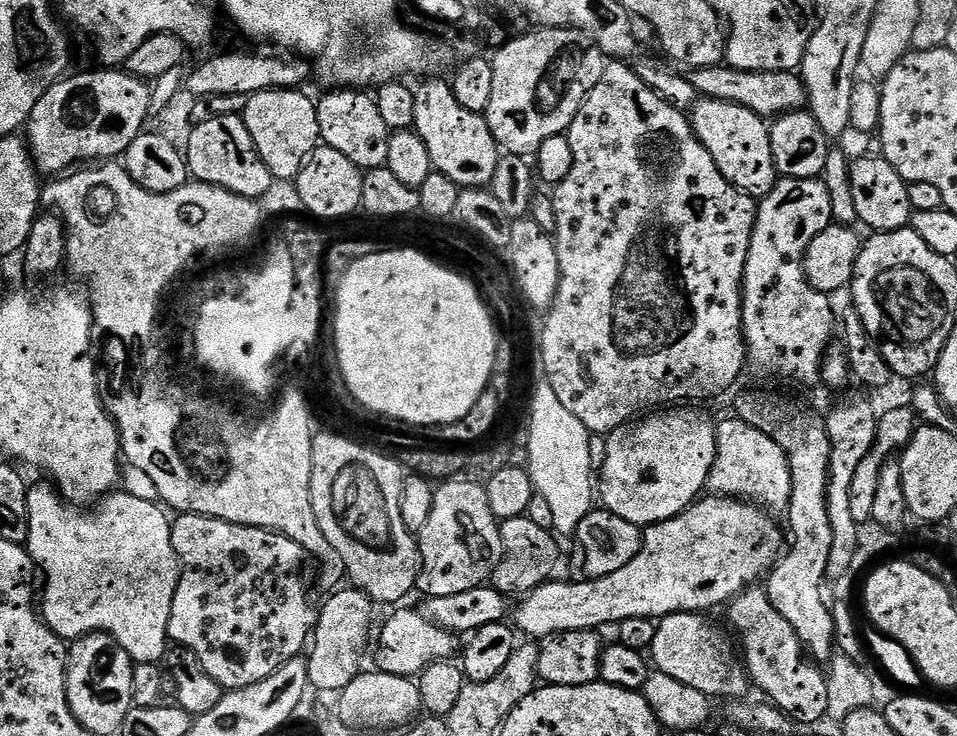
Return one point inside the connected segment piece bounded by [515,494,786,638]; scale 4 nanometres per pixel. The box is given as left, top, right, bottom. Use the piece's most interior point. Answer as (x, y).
(707, 555)

